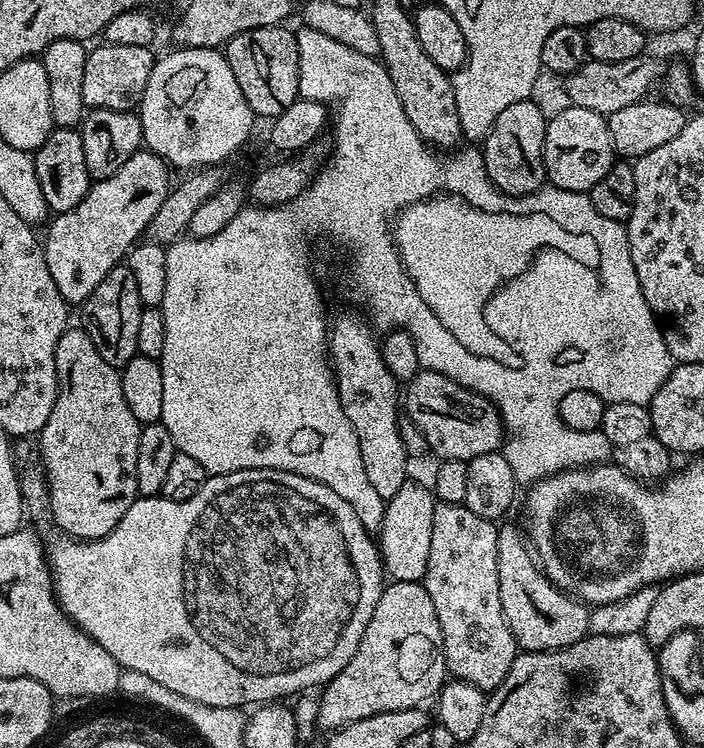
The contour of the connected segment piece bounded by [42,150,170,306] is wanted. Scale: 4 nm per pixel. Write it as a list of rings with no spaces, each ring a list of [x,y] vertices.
[[[147,150],[135,152],[118,174],[95,181],[74,210],[51,217],[47,225],[48,237],[45,235],[42,240],[44,257],[46,266],[50,266],[50,278],[54,278],[54,286],[58,286],[58,294],[62,294],[69,306],[83,305],[84,300],[94,294],[94,286],[98,286],[147,233],[150,218],[158,214],[168,197],[168,172],[169,165],[162,157]]]

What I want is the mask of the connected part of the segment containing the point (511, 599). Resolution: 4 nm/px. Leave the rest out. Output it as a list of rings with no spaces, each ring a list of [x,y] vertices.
[[[508,524],[496,533],[498,594],[502,598],[502,614],[510,626],[512,637],[526,652],[553,652],[584,639],[589,635],[589,609],[545,578],[526,543],[525,533],[517,528]]]

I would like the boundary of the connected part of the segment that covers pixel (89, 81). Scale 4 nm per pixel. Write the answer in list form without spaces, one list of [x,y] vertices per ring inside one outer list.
[[[101,43],[101,48],[92,48],[86,58],[86,66],[82,70],[82,98],[85,109],[101,108],[102,110],[133,111],[144,97],[146,82],[150,82],[150,70],[154,63],[151,47],[114,45]]]

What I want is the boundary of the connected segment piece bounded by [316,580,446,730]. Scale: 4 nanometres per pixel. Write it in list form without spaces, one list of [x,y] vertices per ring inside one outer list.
[[[392,580],[385,587],[383,594],[378,598],[378,602],[374,606],[374,614],[370,618],[370,622],[366,626],[366,630],[362,634],[362,642],[358,642],[358,650],[354,654],[354,658],[350,658],[350,662],[346,662],[346,666],[342,666],[340,673],[323,685],[320,696],[320,713],[317,714],[316,720],[322,727],[327,730],[335,730],[337,728],[345,728],[348,724],[358,722],[362,718],[370,718],[379,712],[389,712],[390,710],[398,710],[399,708],[415,708],[423,705],[423,700],[431,701],[433,697],[439,693],[440,689],[446,683],[446,669],[444,667],[444,643],[442,642],[442,630],[438,618],[434,614],[434,602],[430,602],[430,594],[426,594],[423,583],[420,582],[402,582],[401,580]]]

